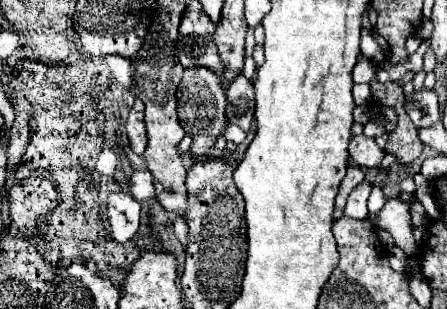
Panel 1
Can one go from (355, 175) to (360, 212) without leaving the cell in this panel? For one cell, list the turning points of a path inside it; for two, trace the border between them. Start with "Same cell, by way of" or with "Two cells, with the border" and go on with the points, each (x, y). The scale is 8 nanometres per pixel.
Two cells, with the border (343, 216), (344, 206), (346, 206), (350, 192), (367, 179)

